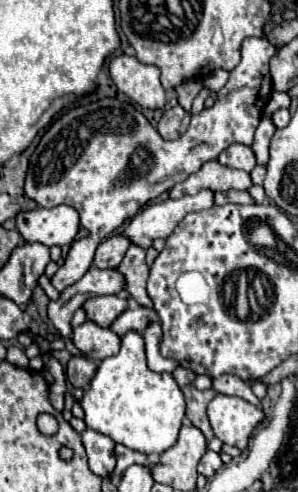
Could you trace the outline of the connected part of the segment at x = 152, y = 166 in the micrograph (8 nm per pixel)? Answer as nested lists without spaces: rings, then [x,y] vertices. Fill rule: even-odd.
[[[245,39],[241,45],[241,61],[217,93],[215,105],[203,109],[199,115],[191,115],[187,131],[177,141],[163,141],[157,129],[131,103],[111,97],[73,107],[51,123],[29,159],[25,195],[41,207],[71,205],[79,213],[81,223],[101,227],[101,231],[89,231],[87,237],[72,243],[65,263],[51,277],[51,285],[57,291],[79,281],[89,269],[101,239],[137,215],[151,199],[157,199],[191,173],[197,173],[203,163],[217,159],[229,145],[253,145],[255,129],[273,89],[269,61],[277,51],[279,47],[269,43],[269,39]]]

